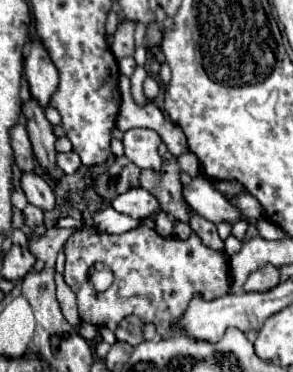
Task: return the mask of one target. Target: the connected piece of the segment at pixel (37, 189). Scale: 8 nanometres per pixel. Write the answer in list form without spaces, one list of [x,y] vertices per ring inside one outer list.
[[[34,173],[22,175],[22,189],[28,197],[28,203],[32,203],[34,207],[40,207],[42,211],[54,209],[54,205],[56,205],[54,191],[50,189],[50,185],[42,177],[38,177]]]

